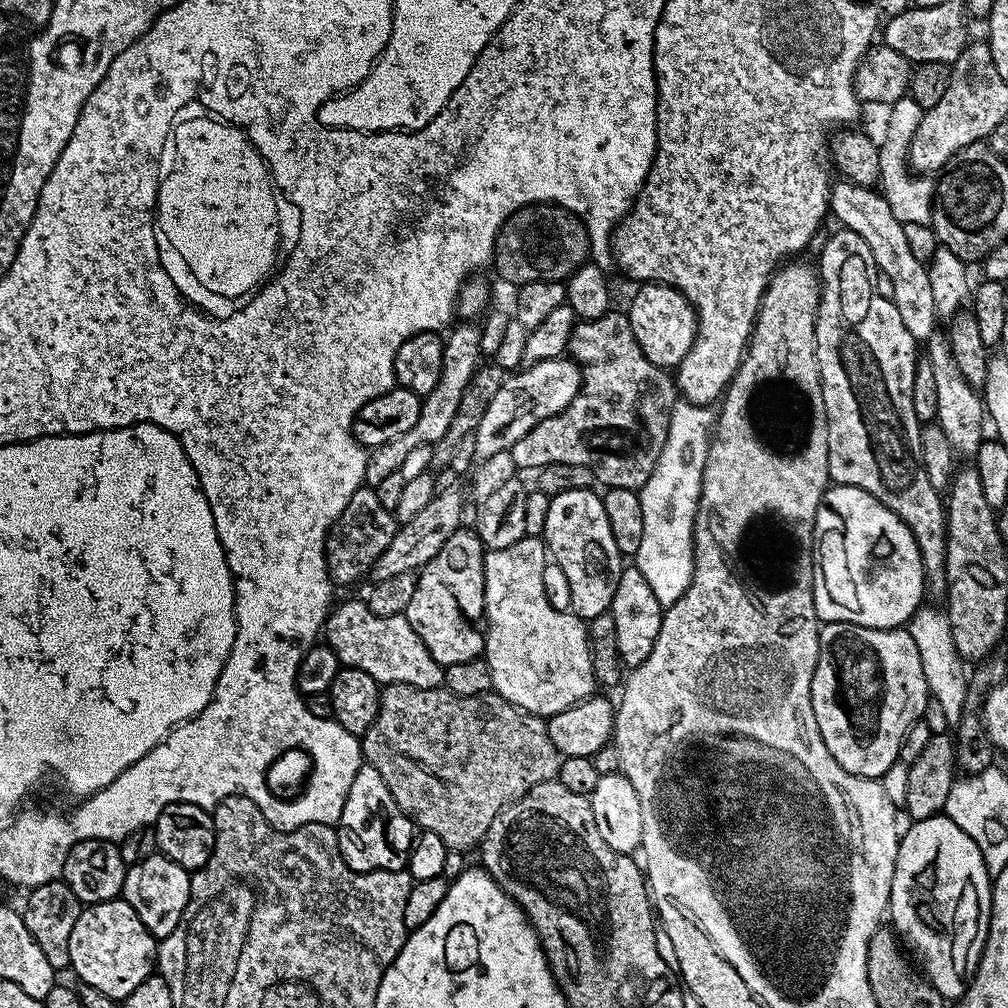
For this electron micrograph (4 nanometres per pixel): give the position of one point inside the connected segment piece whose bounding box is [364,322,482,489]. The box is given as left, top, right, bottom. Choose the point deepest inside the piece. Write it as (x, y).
(461, 356)

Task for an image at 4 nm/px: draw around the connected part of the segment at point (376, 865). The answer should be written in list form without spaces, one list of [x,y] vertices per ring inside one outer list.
[[[365,763],[354,774],[354,782],[350,782],[350,794],[342,806],[342,814],[336,828],[336,837],[340,843],[340,853],[344,855],[346,866],[355,872],[398,872],[408,867],[408,856],[412,853],[414,843],[414,825],[412,819],[394,802],[394,794],[390,794],[390,786],[374,770],[374,766]]]

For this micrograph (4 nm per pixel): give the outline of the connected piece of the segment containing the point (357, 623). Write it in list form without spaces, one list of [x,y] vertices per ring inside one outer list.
[[[363,599],[348,600],[345,604],[338,604],[329,611],[322,629],[322,636],[334,650],[334,654],[338,654],[343,667],[366,670],[366,674],[370,674],[370,678],[374,678],[382,686],[409,684],[415,688],[439,688],[443,685],[445,665],[434,662],[434,658],[430,654],[430,650],[426,650],[422,638],[418,638],[418,634],[414,634],[414,626],[410,626],[407,615],[379,617],[368,608]]]

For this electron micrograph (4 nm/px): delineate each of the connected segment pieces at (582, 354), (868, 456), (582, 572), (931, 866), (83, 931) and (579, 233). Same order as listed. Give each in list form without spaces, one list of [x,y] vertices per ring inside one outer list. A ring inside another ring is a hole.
[[[610,310],[602,318],[579,321],[569,339],[568,352],[580,365],[579,394],[566,410],[538,422],[526,438],[518,438],[510,449],[512,460],[520,470],[539,470],[554,462],[574,462],[574,466],[590,469],[601,485],[638,490],[650,478],[668,437],[668,415],[678,399],[675,379],[642,354],[638,338],[634,338],[634,330],[630,330],[630,322],[623,311]]]
[[[841,227],[838,232],[824,244],[824,249],[820,252],[820,264],[818,263],[818,275],[820,277],[820,305],[816,311],[816,357],[818,358],[818,370],[820,371],[820,389],[824,404],[824,413],[828,423],[828,479],[832,484],[845,484],[846,486],[858,486],[866,490],[882,506],[889,508],[914,534],[918,542],[918,550],[922,554],[924,563],[924,579],[927,587],[936,592],[943,593],[946,588],[944,578],[944,563],[946,562],[946,542],[948,541],[948,521],[946,519],[946,504],[942,499],[941,493],[930,486],[930,478],[926,478],[926,466],[922,466],[922,446],[920,445],[921,423],[914,414],[914,402],[912,401],[912,391],[914,390],[914,374],[918,363],[916,356],[916,347],[918,341],[911,336],[910,331],[906,330],[905,323],[902,322],[901,315],[895,308],[895,302],[887,295],[876,292],[876,278],[878,279],[878,269],[875,264],[874,256],[866,242],[856,233],[852,233],[848,228]]]
[[[587,488],[566,490],[551,497],[542,533],[551,559],[552,556],[556,559],[556,564],[568,583],[571,611],[585,622],[598,618],[598,614],[611,609],[622,567],[620,551],[618,546],[614,546],[614,534],[610,534],[610,521],[606,518],[604,501],[594,493],[592,488]]]
[[[941,814],[939,816],[931,816],[925,820],[917,820],[907,825],[908,833],[905,831],[900,838],[900,845],[898,846],[898,858],[894,866],[894,878],[892,879],[892,893],[888,899],[888,907],[890,909],[891,927],[902,937],[903,943],[909,949],[920,955],[920,960],[924,963],[922,967],[923,975],[928,977],[928,981],[934,986],[934,990],[938,990],[938,994],[942,994],[942,998],[946,1002],[955,1002],[964,995],[964,991],[968,989],[968,981],[974,973],[980,961],[980,955],[984,953],[984,943],[988,937],[988,923],[992,917],[992,884],[988,871],[984,869],[984,855],[978,850],[978,846],[970,839],[964,831],[961,830],[947,816]]]
[[[123,898],[81,907],[78,922],[70,934],[70,968],[76,971],[80,984],[102,990],[114,1001],[122,1002],[145,980],[153,975],[157,937],[146,930],[142,918]]]
[[[528,204],[510,214],[498,230],[492,251],[494,269],[511,286],[539,280],[564,282],[589,260],[586,226],[573,212],[557,204]]]

